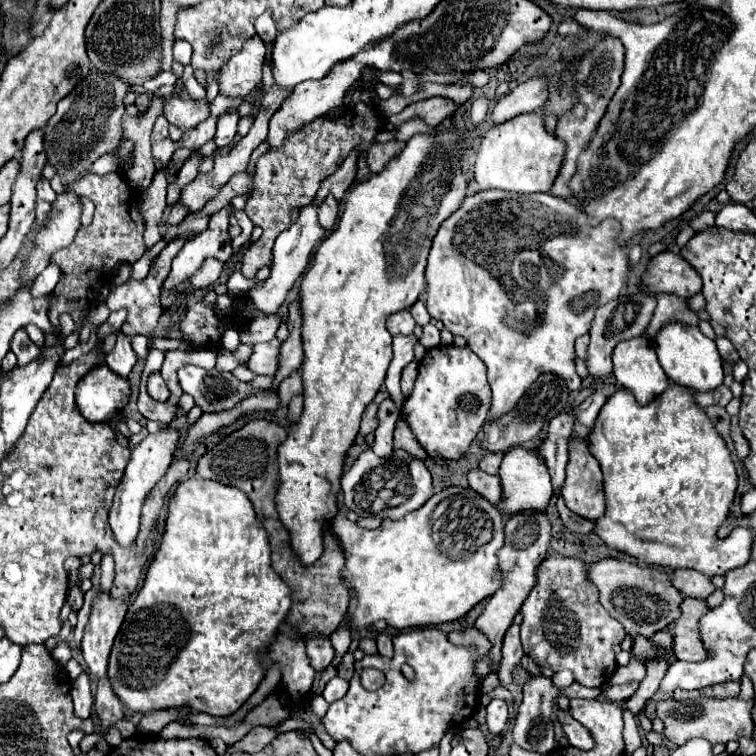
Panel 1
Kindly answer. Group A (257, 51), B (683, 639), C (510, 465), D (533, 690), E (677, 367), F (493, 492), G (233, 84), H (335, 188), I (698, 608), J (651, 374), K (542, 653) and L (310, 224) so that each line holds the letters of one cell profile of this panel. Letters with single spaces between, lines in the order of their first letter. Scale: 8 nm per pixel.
A G
B I
C
D
E
F
H
J
K
L

